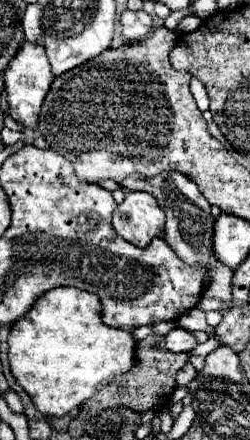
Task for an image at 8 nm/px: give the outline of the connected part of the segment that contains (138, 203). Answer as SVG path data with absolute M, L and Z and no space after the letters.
M137 191L125 193L123 203L119 203L115 213L113 213L113 229L123 239L127 239L129 243L133 243L137 247L147 247L153 237L161 237L163 235L163 225L165 225L165 213L157 205L153 195L149 195L149 193L137 193Z

